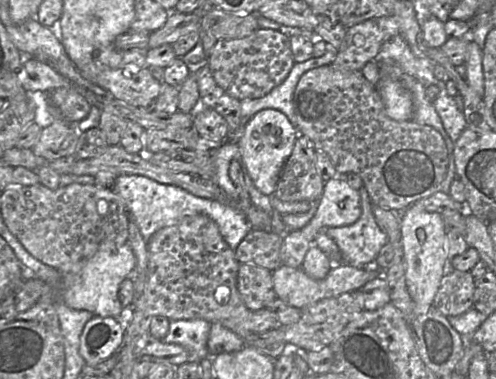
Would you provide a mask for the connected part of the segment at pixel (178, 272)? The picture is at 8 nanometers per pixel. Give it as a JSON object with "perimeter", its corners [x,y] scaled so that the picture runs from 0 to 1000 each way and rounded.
{"perimeter":[[[393,565],[375,570],[365,578],[357,591],[331,599],[319,607],[296,641],[296,665],[298,665],[298,726],[296,741],[292,752],[290,776],[280,786],[270,786],[270,763],[268,763],[268,792],[262,802],[274,805],[284,821],[290,823],[294,834],[313,834],[327,831],[337,836],[341,844],[361,844],[361,842],[391,842],[403,839],[421,847],[423,852],[440,850],[482,884],[492,897],[494,913],[494,892],[508,879],[504,873],[504,826],[506,821],[496,810],[482,768],[478,760],[478,726],[482,710],[482,691],[476,683],[474,662],[462,652],[462,646],[454,639],[450,625],[442,612],[440,594],[431,580],[421,575],[411,565]]]}

